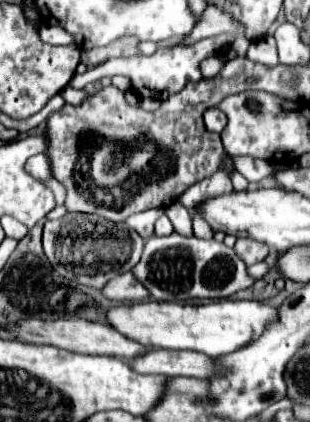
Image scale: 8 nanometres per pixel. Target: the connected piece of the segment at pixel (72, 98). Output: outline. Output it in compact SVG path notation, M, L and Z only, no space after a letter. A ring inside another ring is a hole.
M66 87L62 93L60 93L70 105L80 105L84 99L86 99L86 91L78 91L78 89L74 89L74 87Z

